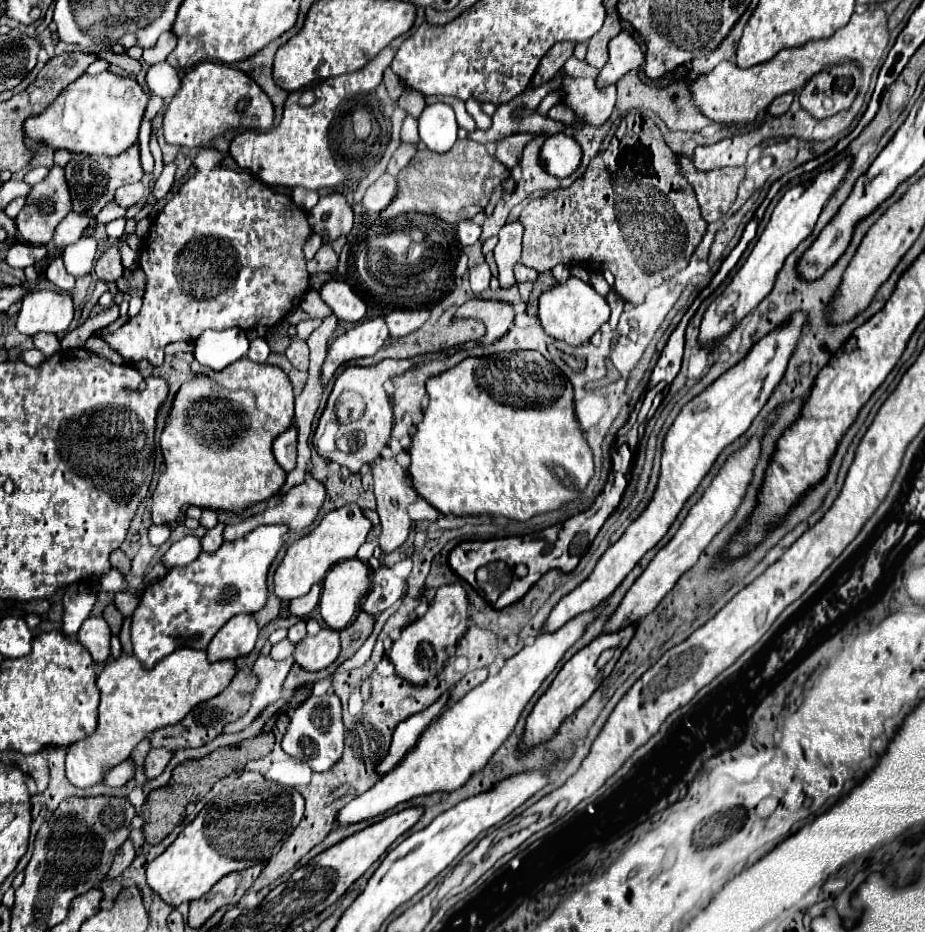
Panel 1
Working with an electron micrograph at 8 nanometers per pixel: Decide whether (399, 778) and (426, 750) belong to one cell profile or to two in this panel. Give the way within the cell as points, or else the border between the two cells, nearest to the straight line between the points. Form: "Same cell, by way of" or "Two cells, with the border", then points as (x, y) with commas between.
Same cell, by way of (411, 764)

